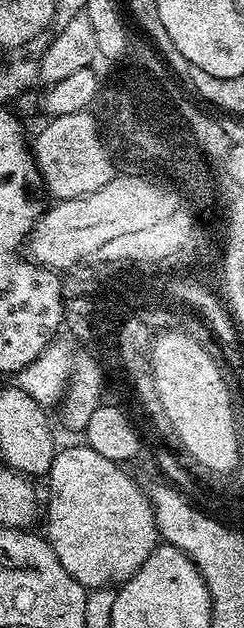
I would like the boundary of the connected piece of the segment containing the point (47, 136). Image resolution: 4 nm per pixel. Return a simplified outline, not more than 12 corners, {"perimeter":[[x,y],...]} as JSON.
{"perimeter":[[94,112],[51,117],[33,152],[55,199],[117,175]]}

